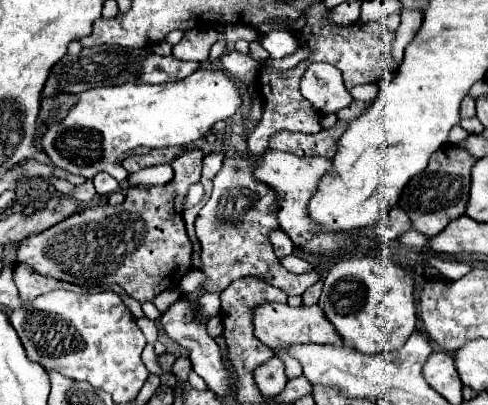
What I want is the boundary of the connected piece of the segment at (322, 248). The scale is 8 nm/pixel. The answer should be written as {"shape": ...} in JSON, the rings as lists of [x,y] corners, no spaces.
{"shape":[[[267,149],[265,153],[261,153],[253,159],[257,161],[257,165],[253,167],[253,177],[259,179],[261,183],[269,185],[275,191],[279,227],[293,239],[295,247],[309,251],[309,253],[331,253],[331,251],[351,245],[349,233],[323,231],[319,225],[315,225],[307,217],[307,203],[313,197],[313,193],[317,191],[319,177],[331,169],[329,159],[325,159],[325,157],[305,157],[303,159],[303,157],[295,157],[291,153],[283,153],[283,151],[275,151],[275,149]]]}

